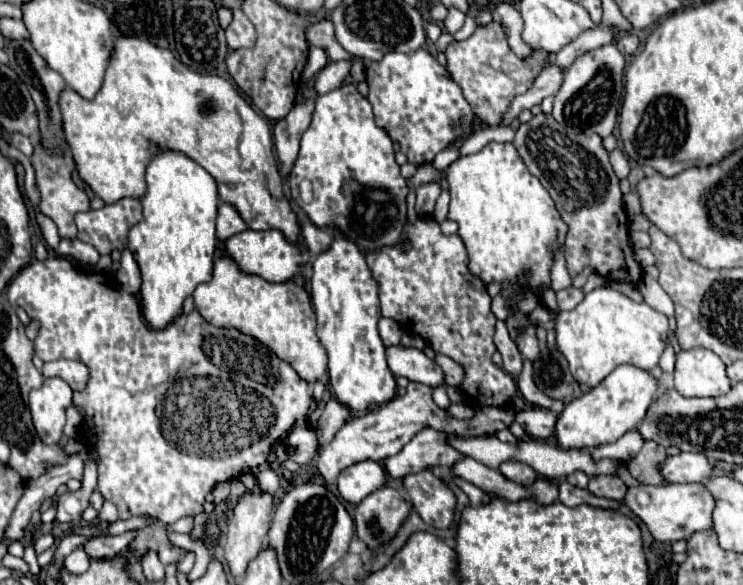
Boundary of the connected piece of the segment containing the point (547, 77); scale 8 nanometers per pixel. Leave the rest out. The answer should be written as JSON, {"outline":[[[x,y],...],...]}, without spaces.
{"outline":[[[552,59],[548,65],[544,65],[544,67],[540,69],[534,85],[532,85],[524,95],[518,95],[518,97],[512,101],[508,113],[504,115],[502,125],[510,125],[512,119],[516,119],[522,109],[530,109],[530,107],[534,107],[534,105],[540,105],[544,97],[556,95],[558,87],[562,85],[562,75],[564,75],[564,71],[562,71],[562,67],[558,67],[558,65],[554,63],[554,59]]]}

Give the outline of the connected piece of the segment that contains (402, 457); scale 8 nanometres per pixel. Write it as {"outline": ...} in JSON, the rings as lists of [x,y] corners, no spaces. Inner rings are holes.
{"outline":[[[430,427],[418,431],[410,443],[404,445],[404,449],[392,457],[386,457],[382,461],[386,473],[390,477],[404,477],[408,475],[408,471],[424,471],[430,467],[442,467],[442,465],[452,465],[456,463],[456,459],[462,459],[464,455],[460,455],[458,451],[452,451],[452,447],[448,447],[444,443],[444,435],[442,431],[432,431]]]}

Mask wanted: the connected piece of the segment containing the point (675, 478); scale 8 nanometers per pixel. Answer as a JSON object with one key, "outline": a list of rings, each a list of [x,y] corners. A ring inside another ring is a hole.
{"outline":[[[678,453],[662,461],[660,473],[668,483],[700,483],[710,477],[712,463],[704,455]]]}

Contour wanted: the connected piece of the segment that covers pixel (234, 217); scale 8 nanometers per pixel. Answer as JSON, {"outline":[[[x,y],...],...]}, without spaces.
{"outline":[[[220,203],[218,219],[216,219],[216,237],[220,241],[226,241],[228,237],[242,233],[244,229],[246,229],[246,223],[240,219],[238,211],[228,203]]]}

